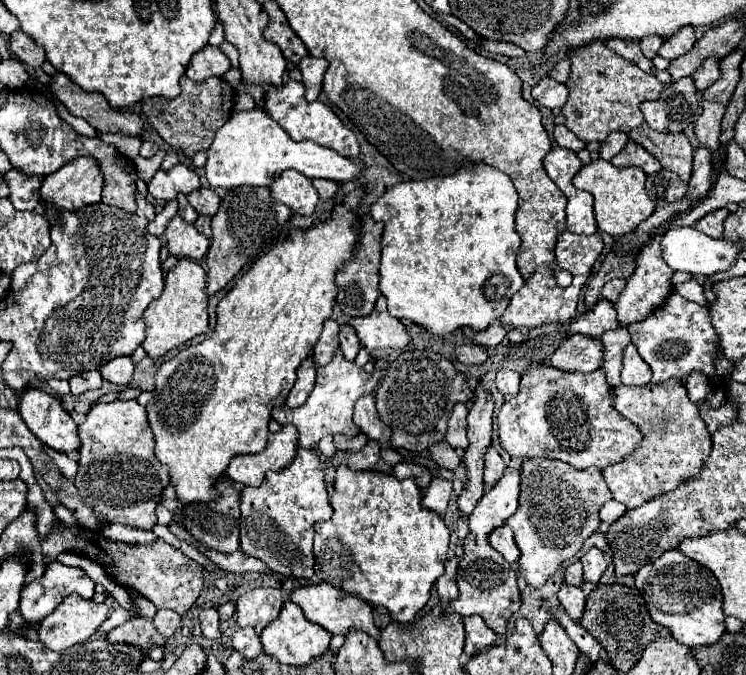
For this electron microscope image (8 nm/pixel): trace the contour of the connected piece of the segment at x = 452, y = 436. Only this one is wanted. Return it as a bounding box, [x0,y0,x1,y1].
[446,404,468,450]

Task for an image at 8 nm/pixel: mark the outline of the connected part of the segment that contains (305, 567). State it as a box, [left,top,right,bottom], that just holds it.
[240,448,332,578]

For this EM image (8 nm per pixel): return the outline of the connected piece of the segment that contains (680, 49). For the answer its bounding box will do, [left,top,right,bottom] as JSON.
[658,26,696,60]

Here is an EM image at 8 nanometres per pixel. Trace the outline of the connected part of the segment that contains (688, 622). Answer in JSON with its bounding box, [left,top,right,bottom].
[634,550,726,648]

